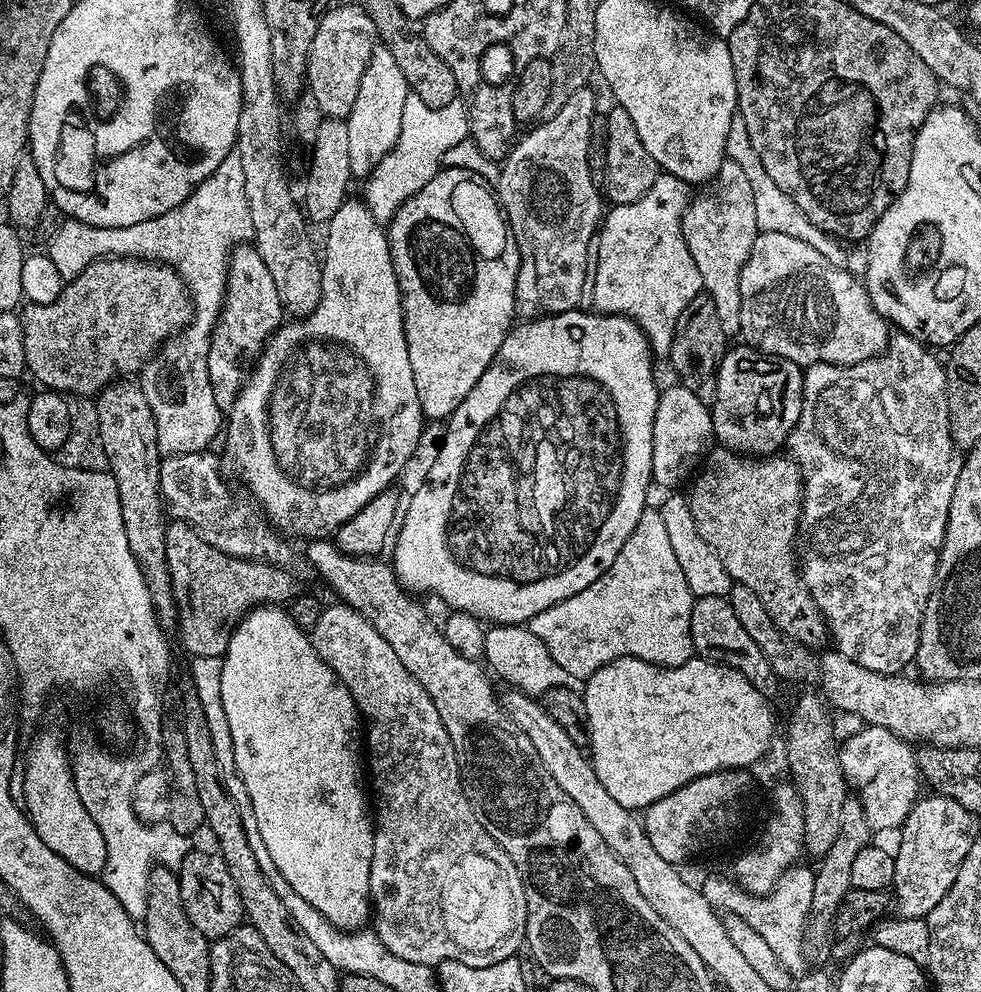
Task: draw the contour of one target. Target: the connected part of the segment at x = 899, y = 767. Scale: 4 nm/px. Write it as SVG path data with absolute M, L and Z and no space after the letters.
M869 724L861 729L839 745L844 777L853 789L856 787L855 795L864 807L873 833L880 834L887 828L899 829L922 796L922 777L913 745L882 726Z

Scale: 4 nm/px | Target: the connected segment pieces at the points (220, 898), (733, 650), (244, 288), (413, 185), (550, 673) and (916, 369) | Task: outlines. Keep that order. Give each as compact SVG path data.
M189 850L180 864L178 875L184 913L203 936L209 938L229 936L234 929L241 927L245 919L244 904L240 900L238 886L234 886L234 878L230 878L230 870L220 855L215 851Z
M697 596L692 602L690 618L692 647L697 657L715 660L742 673L748 681L757 686L764 686L770 677L768 659L758 650L758 642L746 634L742 622L738 622L738 614L734 614L728 596Z
M244 242L233 248L232 255L228 258L228 271L224 285L224 306L220 309L215 328L212 329L212 339L208 342L208 357L206 366L210 370L210 390L214 390L214 402L218 402L221 410L232 407L236 396L244 388L248 377L260 359L265 344L274 335L285 319L286 313L280 304L278 290L274 286L274 278L270 278L270 270L266 262L262 262L262 254L251 243Z
M410 94L406 98L406 107L402 109L402 130L398 134L398 142L363 181L362 200L373 218L381 226L387 225L397 210L436 176L445 163L444 155L468 139L468 111L463 100L458 98L450 102L450 106L431 108L422 102L422 98Z
M502 624L493 625L486 630L486 646L483 659L487 667L511 687L527 693L533 698L544 695L546 690L556 688L570 688L579 691L581 679L572 676L558 666L550 654L548 644L542 642L531 627L527 625Z
M897 331L889 339L887 348L878 356L871 356L866 362L857 364L810 364L803 369L804 393L802 394L802 414L788 436L786 445L791 459L800 467L800 476L804 479L804 506L800 513L800 532L802 540L808 545L798 567L809 594L814 598L818 610L828 625L828 636L833 640L835 651L846 658L866 666L883 676L895 676L903 673L904 668L916 659L922 614L926 602L932 593L936 581L936 567L940 557L940 547L946 534L946 522L950 514L950 498L954 498L954 482L962 463L961 449L950 438L950 418L948 417L948 395L946 394L945 365L936 361L931 347L925 346L912 336Z

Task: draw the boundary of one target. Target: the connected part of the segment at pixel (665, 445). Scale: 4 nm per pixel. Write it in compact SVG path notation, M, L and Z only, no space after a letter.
M683 386L675 387L665 387L661 391L654 418L652 482L657 489L668 488L664 490L679 489L676 487L679 486L680 480L687 481L701 467L702 458L707 457L714 444L709 405L704 404L698 394L690 394L690 390Z

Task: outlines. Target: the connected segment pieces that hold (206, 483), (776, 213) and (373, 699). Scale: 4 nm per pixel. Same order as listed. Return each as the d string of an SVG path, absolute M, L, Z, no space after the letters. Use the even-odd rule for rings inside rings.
M206 450L167 456L161 461L160 493L167 515L191 524L200 531L207 545L228 556L263 560L280 568L291 567L296 560L296 554L289 545L291 543L277 532L261 505L251 495L242 490L236 494L232 492L220 474L221 457L217 456L212 450Z
M739 114L732 117L726 146L728 147L727 159L738 162L738 166L742 166L747 180L750 181L750 190L754 190L754 218L760 232L790 234L790 238L802 238L802 242L814 246L814 250L818 250L818 254L822 254L822 258L826 258L826 262L839 268L849 267L848 252L844 249L847 247L829 232L818 230L818 226L814 226L814 222L810 222L810 218L806 218L806 214L802 214L802 210L798 210L794 198L790 198L790 194L778 190L778 185L770 178L770 174L766 174L758 154L754 154L754 146L750 146L750 134L746 134L746 122Z
M335 603L325 607L322 618L318 618L310 630L310 639L318 658L347 686L361 717L367 721L366 764L370 769L370 788L380 795L374 800L378 811L374 816L376 833L370 866L374 913L371 927L382 946L386 946L390 954L406 958L406 962L439 966L447 960L457 960L466 966L494 966L494 962L511 960L526 944L528 899L518 866L510 862L502 846L498 846L482 822L478 822L464 787L452 786L454 798L446 800L440 780L432 780L432 776L440 776L444 782L444 778L460 776L460 771L450 734L446 734L434 702L430 702L430 694L422 690L418 678L414 678L414 674L402 666L398 654L394 654L390 642L386 642L362 614L348 604Z

